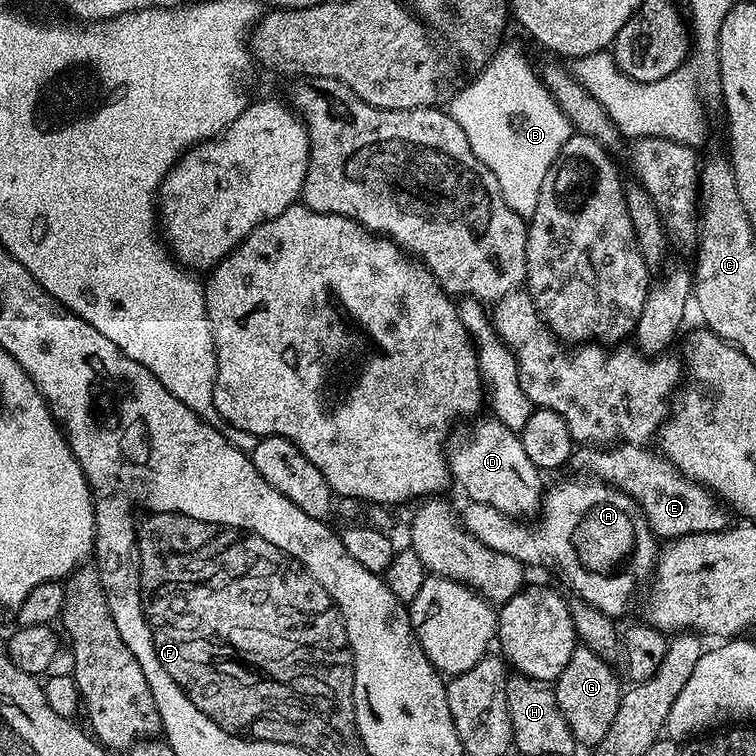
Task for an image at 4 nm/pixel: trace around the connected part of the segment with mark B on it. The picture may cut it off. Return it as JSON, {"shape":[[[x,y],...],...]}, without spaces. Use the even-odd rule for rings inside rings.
{"shape":[[[501,46],[488,59],[487,64],[475,73],[476,81],[459,89],[448,101],[446,111],[462,126],[466,138],[470,142],[470,150],[498,178],[498,186],[502,190],[502,198],[506,198],[506,206],[519,216],[530,218],[534,214],[534,206],[538,206],[538,190],[542,186],[542,178],[546,178],[546,170],[558,158],[562,146],[574,134],[572,123],[558,106],[545,86],[543,79],[532,69],[532,64],[516,48]]]}

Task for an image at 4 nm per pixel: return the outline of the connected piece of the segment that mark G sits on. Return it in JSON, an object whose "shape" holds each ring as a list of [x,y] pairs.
{"shape":[[[578,646],[566,664],[566,669],[554,682],[553,692],[558,698],[559,709],[579,745],[589,748],[599,745],[617,716],[622,687],[609,664],[605,657]]]}

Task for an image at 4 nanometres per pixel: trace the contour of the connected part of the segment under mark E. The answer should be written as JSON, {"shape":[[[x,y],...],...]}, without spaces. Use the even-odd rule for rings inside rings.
{"shape":[[[622,444],[607,449],[600,464],[599,479],[627,492],[631,500],[640,505],[642,515],[657,537],[665,541],[679,536],[721,532],[729,527],[729,509],[720,497],[703,488],[698,482],[686,478],[670,461],[655,451],[644,452],[639,444]]]}

